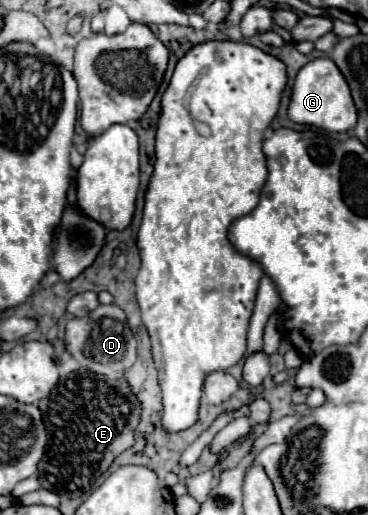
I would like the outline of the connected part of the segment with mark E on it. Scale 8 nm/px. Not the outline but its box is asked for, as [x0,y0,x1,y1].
[39,368,141,498]

